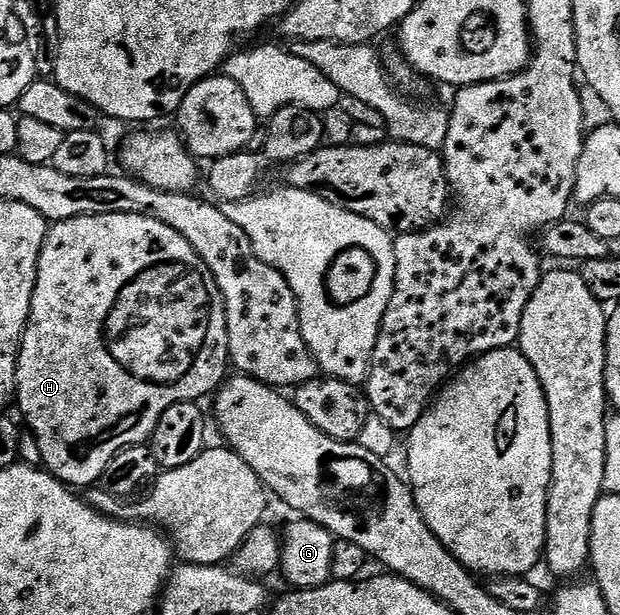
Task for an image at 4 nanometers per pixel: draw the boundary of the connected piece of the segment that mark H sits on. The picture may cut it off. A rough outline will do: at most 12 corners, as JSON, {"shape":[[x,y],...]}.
{"shape":[[144,215],[49,226],[16,405],[97,486],[227,380],[226,304]]}

